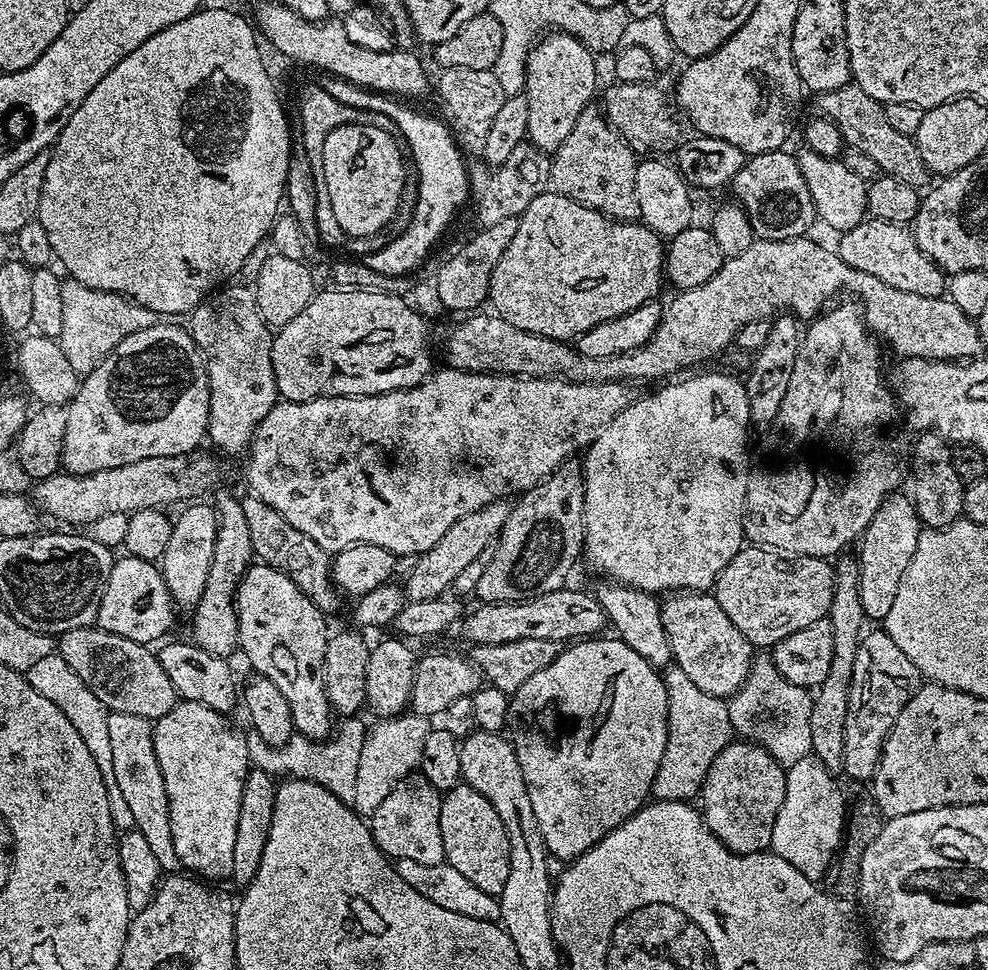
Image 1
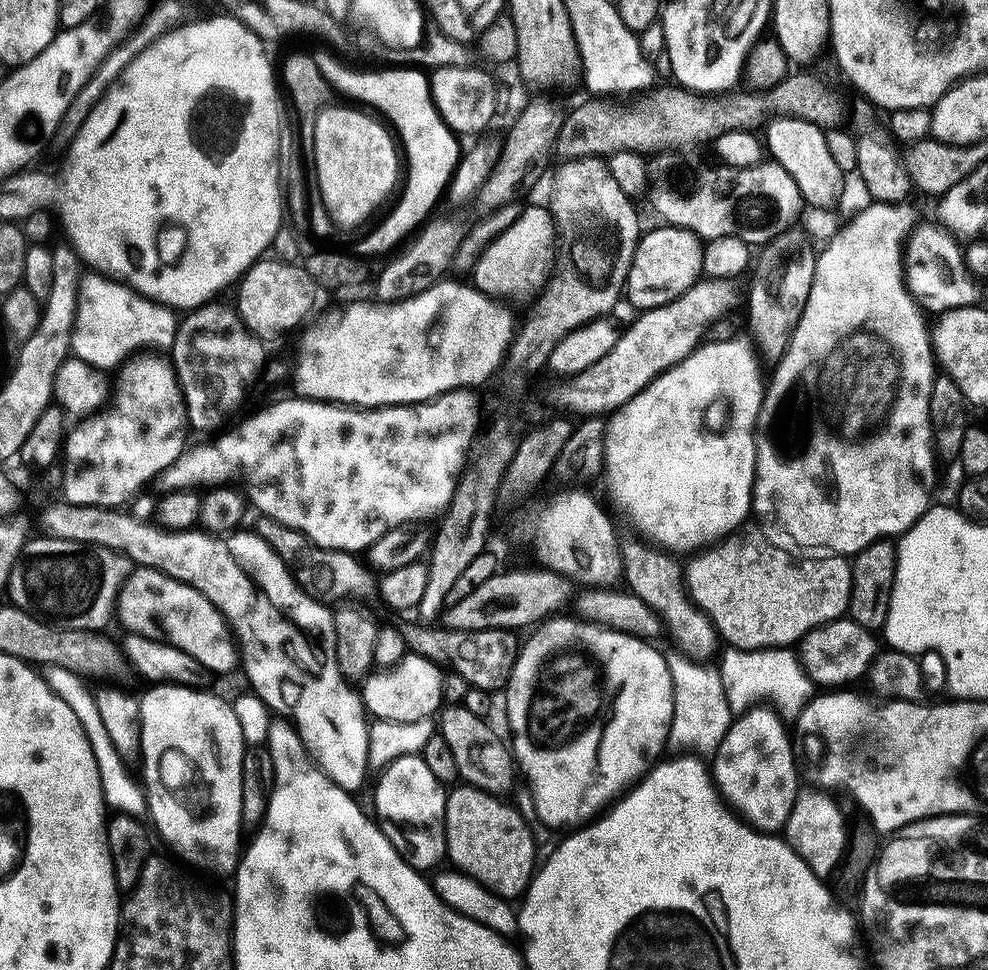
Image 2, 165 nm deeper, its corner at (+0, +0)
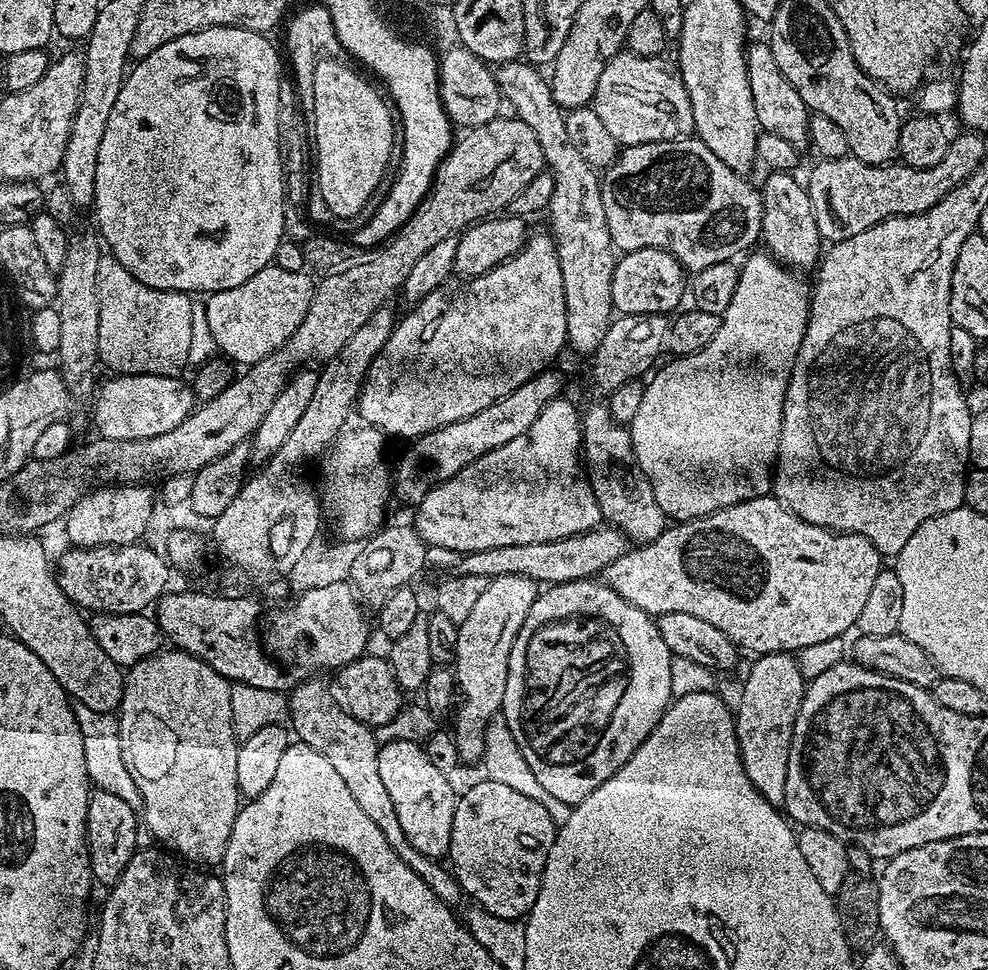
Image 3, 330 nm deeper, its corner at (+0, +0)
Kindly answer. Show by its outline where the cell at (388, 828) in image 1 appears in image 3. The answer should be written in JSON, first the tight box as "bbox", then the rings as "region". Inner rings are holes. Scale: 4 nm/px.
{"bbox":[378,740,457,862],"region":[[[395,740],[379,745],[378,774],[386,785],[386,794],[394,801],[398,822],[402,822],[402,834],[418,850],[418,854],[429,856],[440,862],[450,850],[450,830],[454,822],[457,793],[452,793],[452,780],[443,776],[426,758],[423,747],[415,740]]]}

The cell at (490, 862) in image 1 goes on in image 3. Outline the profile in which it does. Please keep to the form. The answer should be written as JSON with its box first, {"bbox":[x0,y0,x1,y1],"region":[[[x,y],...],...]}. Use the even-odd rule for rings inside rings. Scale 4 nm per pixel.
{"bbox":[447,778,557,921],"region":[[[480,778],[473,788],[459,793],[450,830],[447,859],[452,860],[450,871],[459,882],[461,893],[498,918],[523,921],[538,898],[546,858],[554,846],[557,831],[557,824],[550,818],[550,814],[546,814],[543,806],[534,802],[534,798],[518,794],[518,790],[505,786],[503,782]]]}

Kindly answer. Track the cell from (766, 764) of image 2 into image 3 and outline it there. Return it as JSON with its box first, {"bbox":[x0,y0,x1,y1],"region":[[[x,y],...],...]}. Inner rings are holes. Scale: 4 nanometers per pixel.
{"bbox":[734,652,806,806],"region":[[[766,652],[753,660],[756,661],[748,672],[748,681],[740,692],[740,705],[734,708],[736,737],[746,778],[750,778],[754,790],[758,790],[766,802],[780,806],[788,796],[786,776],[791,735],[796,732],[794,724],[802,706],[806,681],[800,673],[795,655]]]}

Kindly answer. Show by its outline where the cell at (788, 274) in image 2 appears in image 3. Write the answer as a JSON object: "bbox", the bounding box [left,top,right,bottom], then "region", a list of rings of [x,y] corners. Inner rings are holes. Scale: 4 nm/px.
{"bbox":[760,172,822,273],"region":[[[768,172],[765,177],[762,183],[764,217],[760,227],[763,247],[776,263],[789,270],[800,273],[807,268],[815,269],[822,259],[822,241],[818,224],[814,222],[807,187],[801,181],[799,184],[795,180],[797,177],[787,172]]]}

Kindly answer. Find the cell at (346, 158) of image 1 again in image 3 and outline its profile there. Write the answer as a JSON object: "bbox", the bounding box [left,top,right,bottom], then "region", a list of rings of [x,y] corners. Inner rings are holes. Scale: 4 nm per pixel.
{"bbox":[310,58,394,220],"region":[[[329,58],[321,59],[320,63],[316,66],[316,73],[314,74],[314,110],[310,113],[310,120],[316,127],[316,184],[315,187],[322,194],[322,198],[326,202],[326,206],[332,212],[333,217],[348,220],[351,216],[356,216],[368,204],[368,199],[376,192],[376,187],[380,184],[380,179],[384,176],[384,171],[388,168],[388,159],[392,156],[392,124],[394,128],[394,116],[390,111],[389,105],[386,103],[385,97],[379,96],[376,93],[377,85],[375,83],[367,84],[358,73],[355,72],[355,67],[347,68],[340,60],[328,60]]]}

